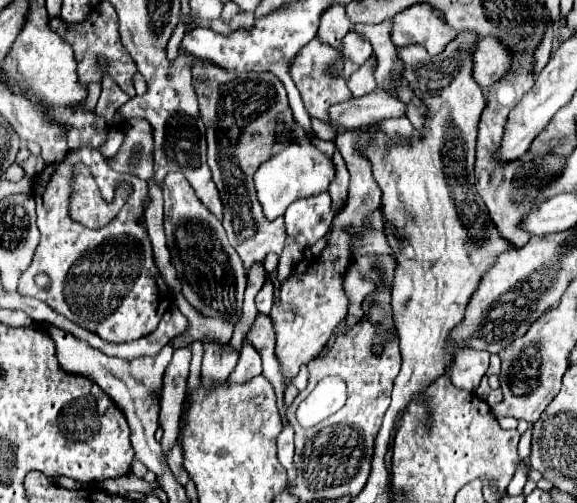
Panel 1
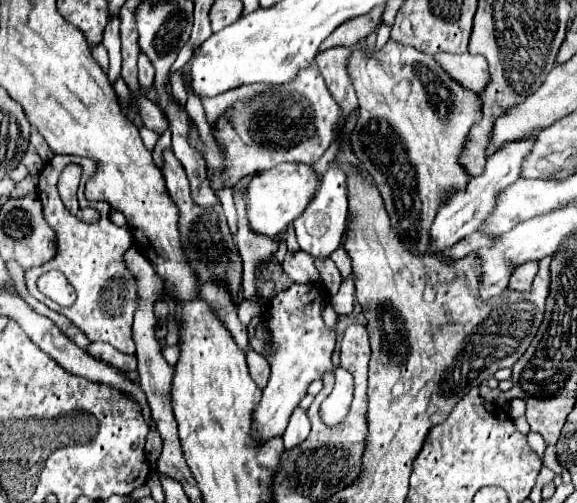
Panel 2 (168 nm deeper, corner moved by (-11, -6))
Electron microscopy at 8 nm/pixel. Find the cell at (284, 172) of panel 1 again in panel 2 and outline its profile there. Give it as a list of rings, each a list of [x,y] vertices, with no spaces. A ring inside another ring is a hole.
[[[280,163],[268,171],[256,173],[248,183],[248,221],[256,233],[278,235],[282,233],[314,199],[320,179],[310,165]]]

